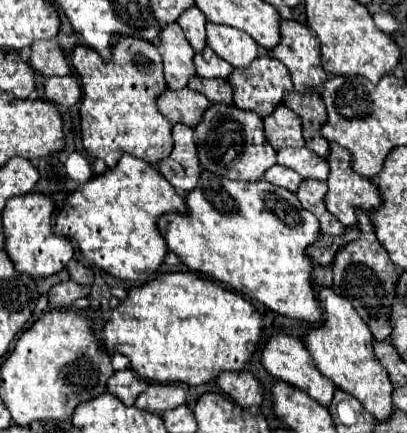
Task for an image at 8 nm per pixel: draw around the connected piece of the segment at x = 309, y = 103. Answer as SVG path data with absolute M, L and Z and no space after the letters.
M308 89L306 93L288 93L284 97L284 105L290 107L302 119L306 147L326 159L328 141L320 135L320 123L326 121L326 107L318 91Z

